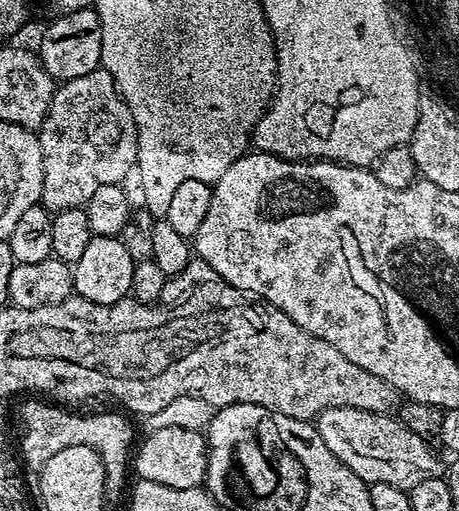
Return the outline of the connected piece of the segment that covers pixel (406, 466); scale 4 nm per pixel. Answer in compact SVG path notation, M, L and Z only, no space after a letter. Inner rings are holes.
M339 406L323 410L315 427L327 450L368 485L387 482L387 486L408 490L423 482L423 478L442 475L443 464L441 468L440 458L429 449L430 441L411 434L396 415Z

